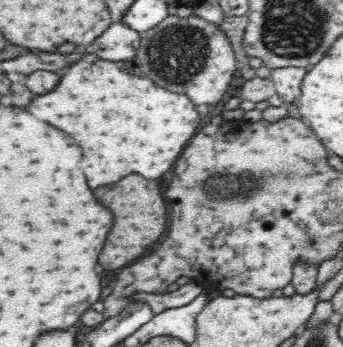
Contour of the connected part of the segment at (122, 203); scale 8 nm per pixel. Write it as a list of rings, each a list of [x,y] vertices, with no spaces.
[[[128,175],[120,183],[94,189],[94,195],[102,205],[106,205],[114,213],[114,225],[116,225],[110,231],[106,245],[100,253],[98,261],[102,267],[106,269],[126,267],[146,255],[164,237],[168,213],[158,181],[148,181],[148,179],[142,179],[140,175]]]

